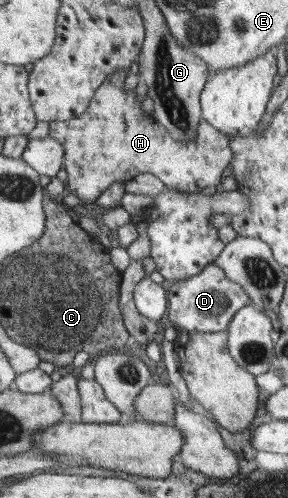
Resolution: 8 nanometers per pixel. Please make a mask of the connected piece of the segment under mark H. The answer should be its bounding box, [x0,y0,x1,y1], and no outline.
[49,71,234,202]

